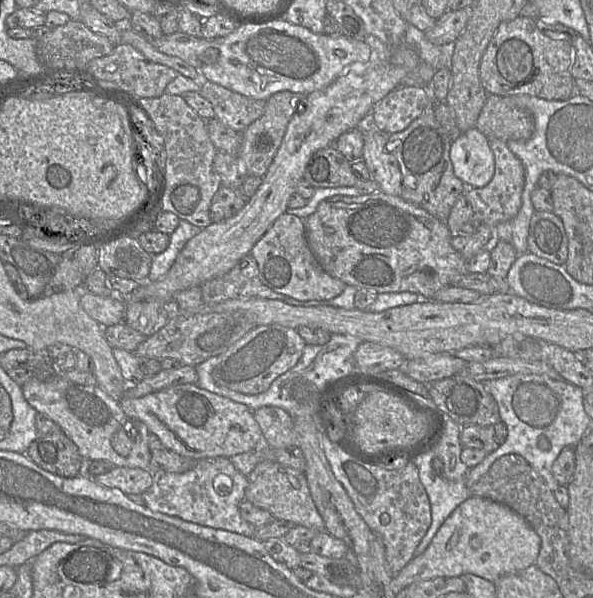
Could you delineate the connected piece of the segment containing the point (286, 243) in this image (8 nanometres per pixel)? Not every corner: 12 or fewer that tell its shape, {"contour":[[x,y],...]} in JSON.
{"contour":[[288,211],[254,245],[261,282],[294,299],[346,287],[313,254]]}

